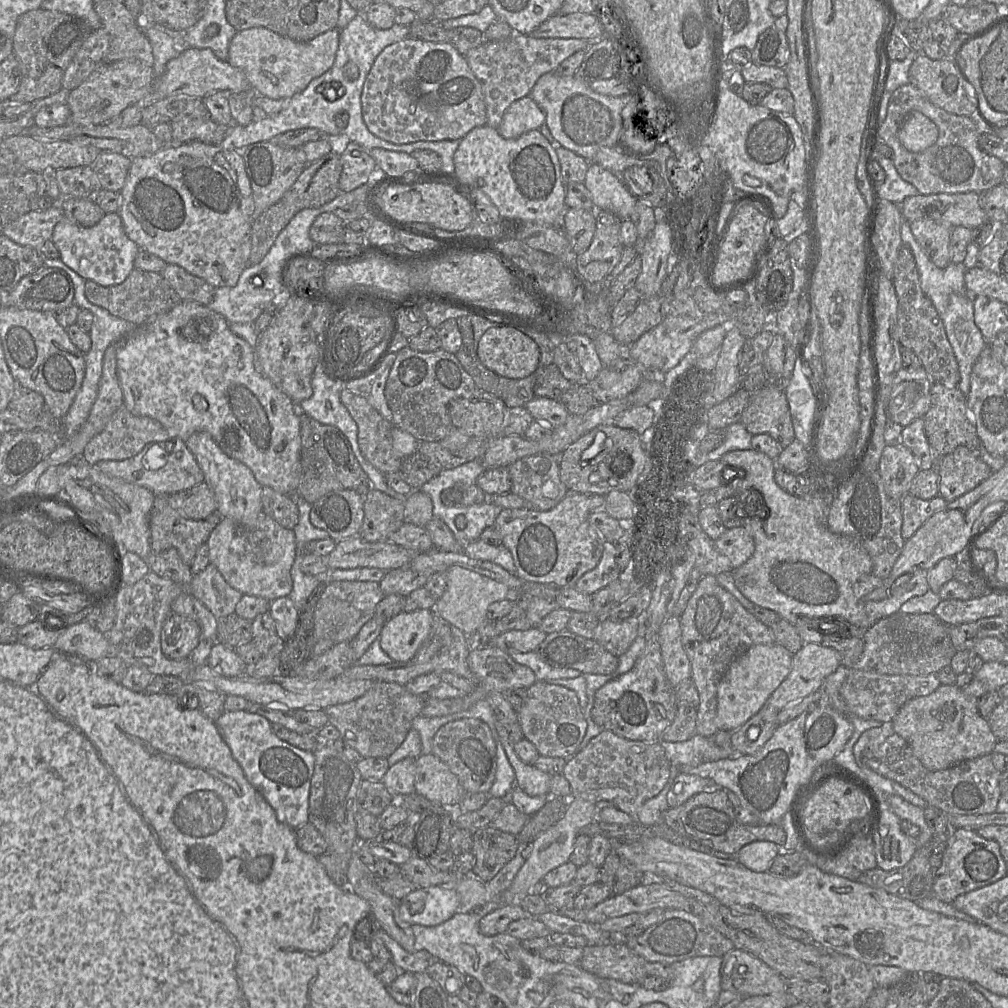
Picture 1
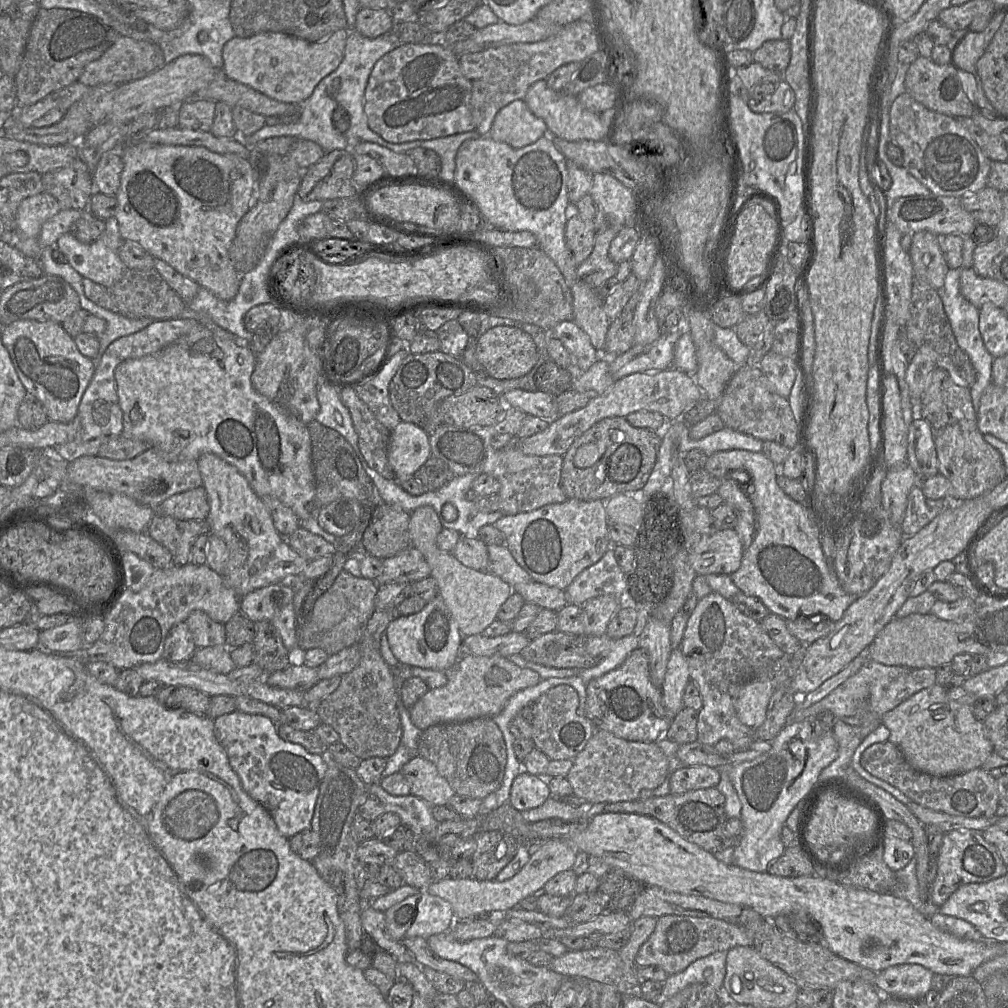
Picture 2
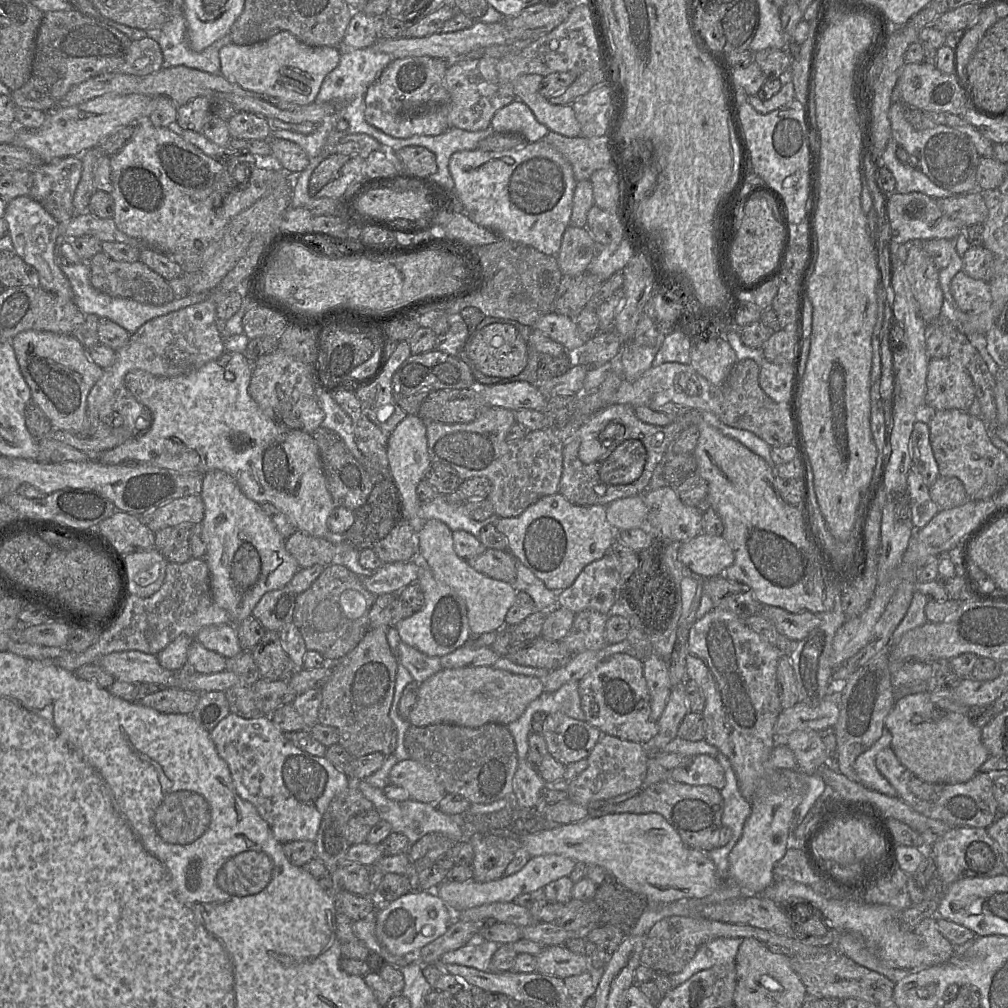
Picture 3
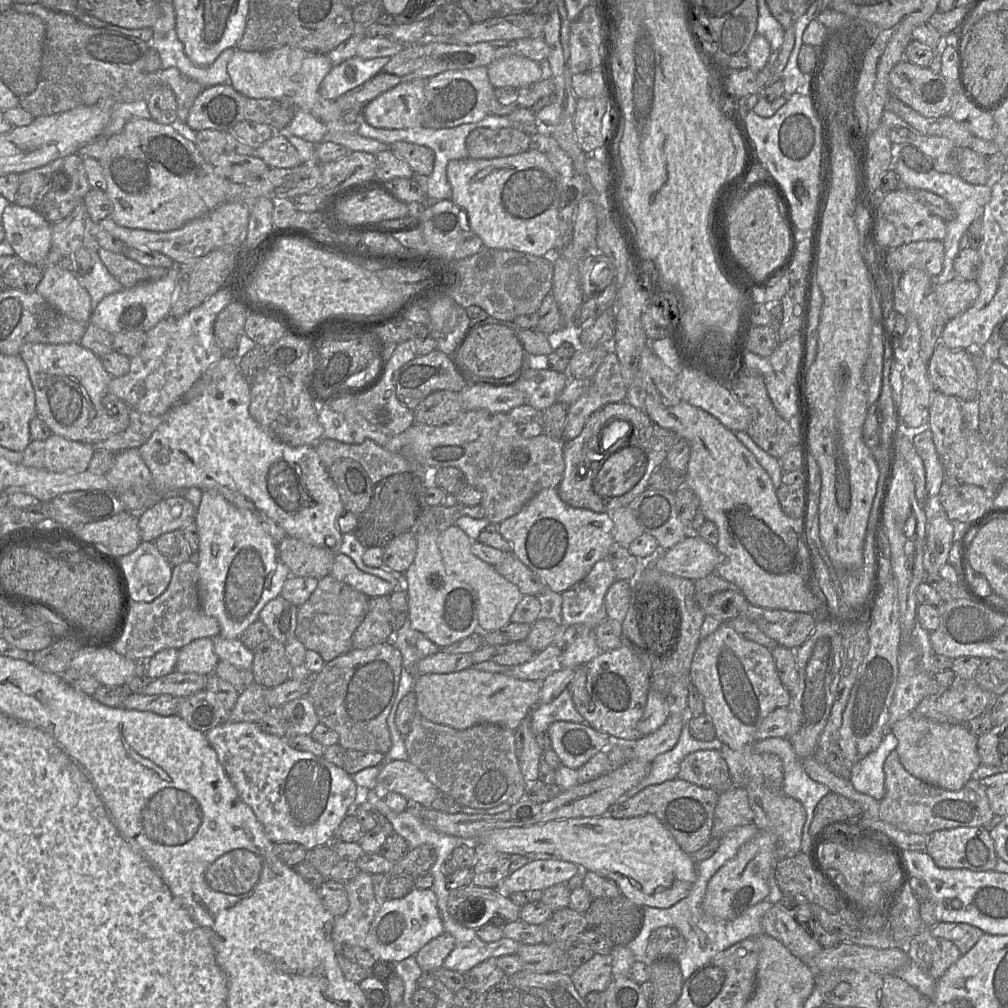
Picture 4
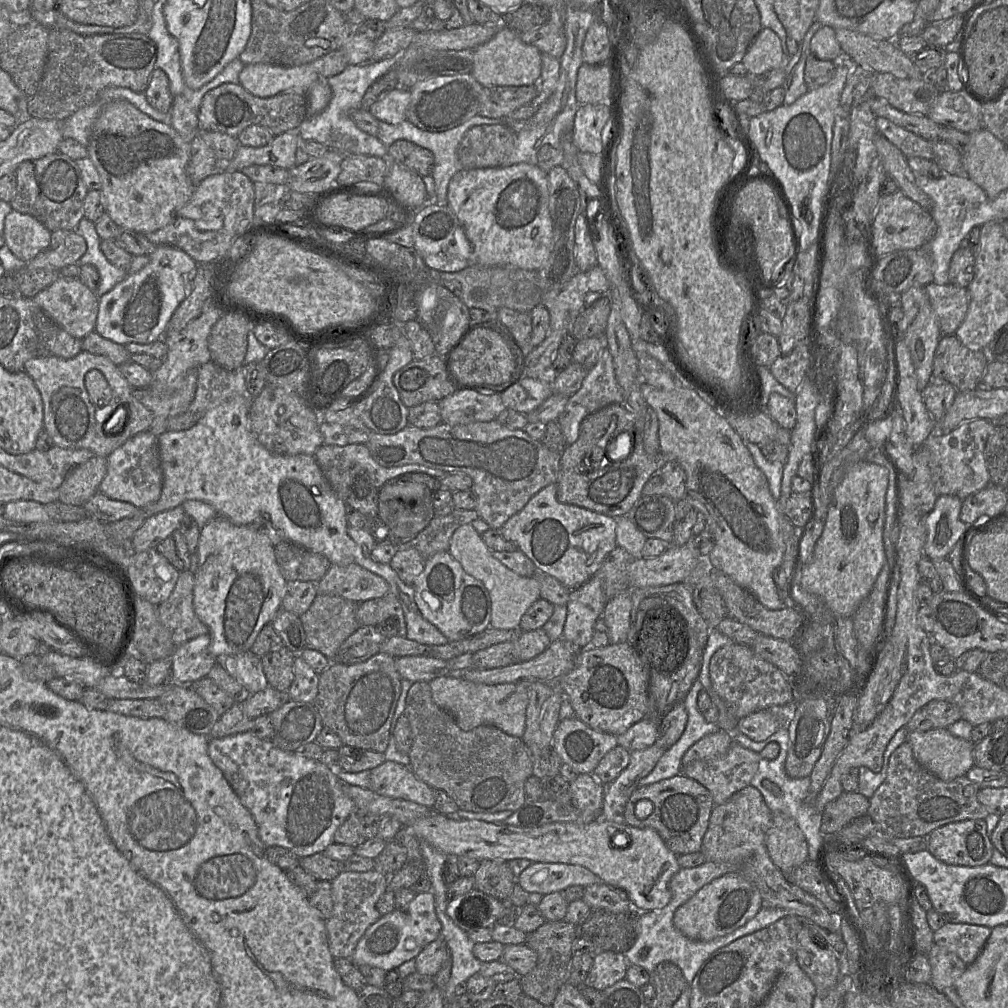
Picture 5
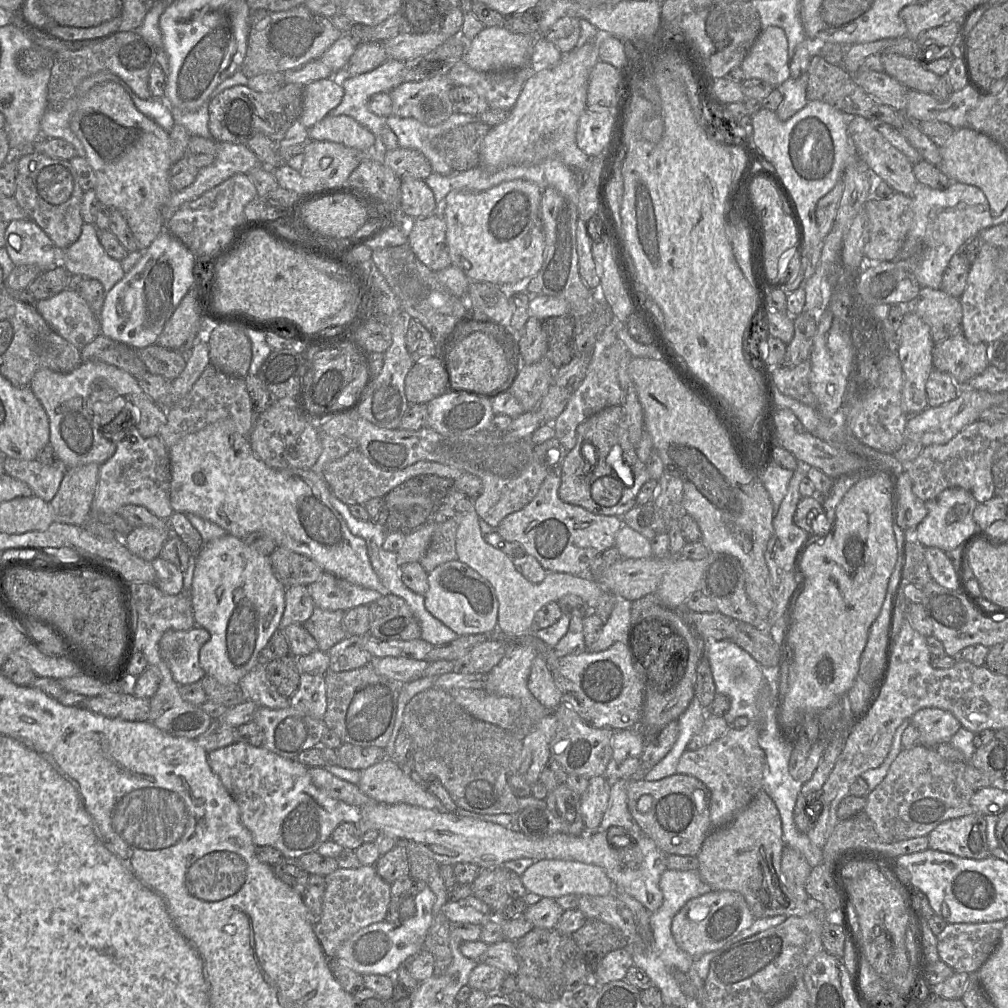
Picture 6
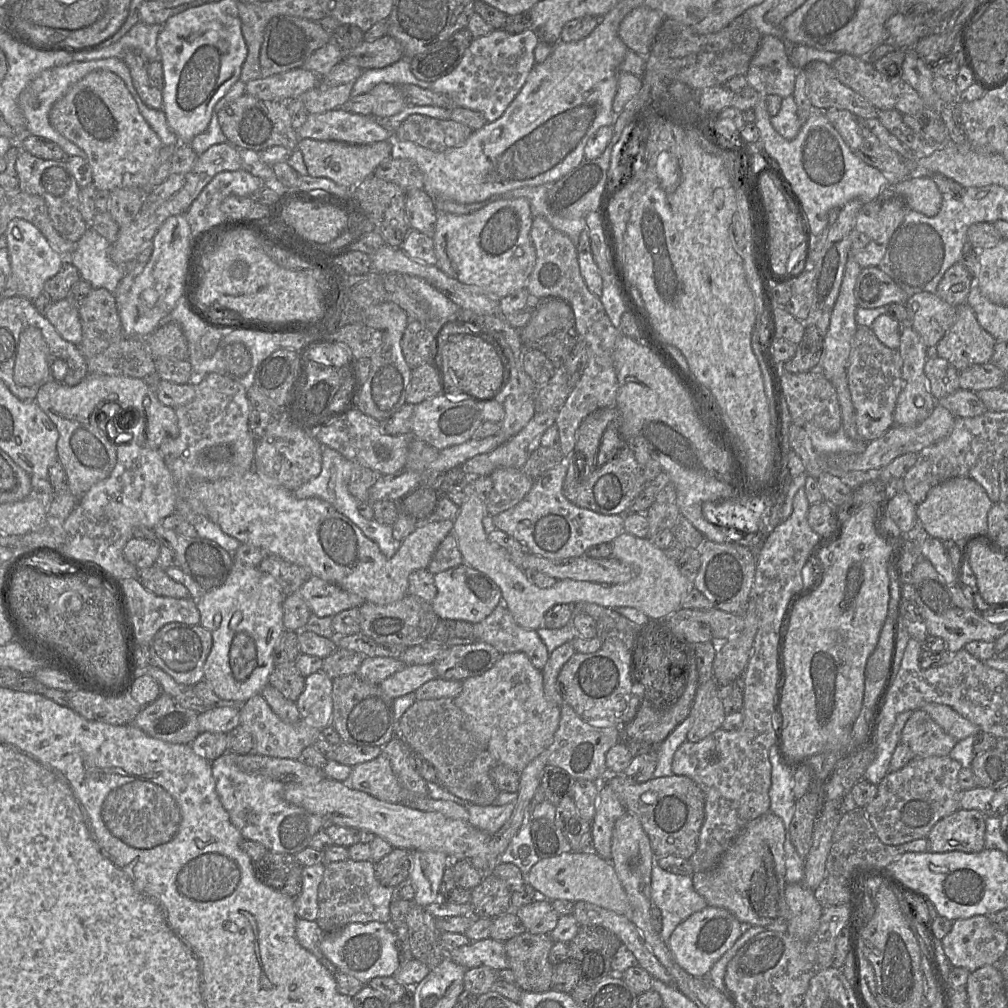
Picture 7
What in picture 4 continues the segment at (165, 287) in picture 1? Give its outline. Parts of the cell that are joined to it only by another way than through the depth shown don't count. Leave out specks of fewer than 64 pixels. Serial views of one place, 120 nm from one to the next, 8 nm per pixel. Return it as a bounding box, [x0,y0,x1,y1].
[98,247,149,288]

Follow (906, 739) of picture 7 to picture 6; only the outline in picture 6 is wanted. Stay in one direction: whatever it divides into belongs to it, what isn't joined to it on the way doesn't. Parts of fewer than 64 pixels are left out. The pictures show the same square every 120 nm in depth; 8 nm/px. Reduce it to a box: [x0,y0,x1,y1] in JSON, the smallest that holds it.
[911,708,961,748]

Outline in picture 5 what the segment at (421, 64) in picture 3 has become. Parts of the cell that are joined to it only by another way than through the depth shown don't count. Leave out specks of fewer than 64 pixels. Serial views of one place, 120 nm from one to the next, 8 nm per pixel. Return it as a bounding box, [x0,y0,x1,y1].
[368,89,410,125]

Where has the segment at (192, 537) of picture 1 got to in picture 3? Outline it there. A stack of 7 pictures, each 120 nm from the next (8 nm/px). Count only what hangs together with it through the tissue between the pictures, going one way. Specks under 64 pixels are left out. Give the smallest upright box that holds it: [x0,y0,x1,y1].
[155,525,197,564]

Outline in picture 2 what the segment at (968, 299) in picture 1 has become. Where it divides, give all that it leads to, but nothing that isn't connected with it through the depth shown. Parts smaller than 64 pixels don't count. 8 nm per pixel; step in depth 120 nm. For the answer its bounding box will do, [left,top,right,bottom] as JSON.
[938,267,994,413]

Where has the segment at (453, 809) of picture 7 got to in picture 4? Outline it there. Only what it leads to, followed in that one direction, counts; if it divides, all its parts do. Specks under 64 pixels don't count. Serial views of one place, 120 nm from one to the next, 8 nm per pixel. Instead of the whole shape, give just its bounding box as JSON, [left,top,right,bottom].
[377,760,439,806]

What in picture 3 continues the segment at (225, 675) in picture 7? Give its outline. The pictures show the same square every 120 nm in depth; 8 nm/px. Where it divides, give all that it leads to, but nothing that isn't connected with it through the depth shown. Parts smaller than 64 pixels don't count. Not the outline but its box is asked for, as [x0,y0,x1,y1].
[200,470,300,624]

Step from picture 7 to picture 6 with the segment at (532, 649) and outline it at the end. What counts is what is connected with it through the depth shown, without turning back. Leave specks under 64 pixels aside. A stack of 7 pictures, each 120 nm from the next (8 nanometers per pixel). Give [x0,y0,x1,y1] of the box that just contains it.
[527,655,562,710]

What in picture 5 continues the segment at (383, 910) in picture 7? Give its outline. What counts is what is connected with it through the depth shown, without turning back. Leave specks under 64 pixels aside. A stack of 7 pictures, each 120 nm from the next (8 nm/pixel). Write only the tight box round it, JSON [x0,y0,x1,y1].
[326,869,389,959]

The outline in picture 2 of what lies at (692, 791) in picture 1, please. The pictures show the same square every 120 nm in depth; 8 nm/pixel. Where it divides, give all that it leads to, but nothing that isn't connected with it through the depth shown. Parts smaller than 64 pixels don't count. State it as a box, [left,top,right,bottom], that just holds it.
[670,765,720,794]

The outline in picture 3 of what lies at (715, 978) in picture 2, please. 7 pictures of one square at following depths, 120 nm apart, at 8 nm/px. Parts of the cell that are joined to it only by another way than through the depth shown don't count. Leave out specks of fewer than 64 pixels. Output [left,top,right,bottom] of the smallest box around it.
[668,938,742,987]

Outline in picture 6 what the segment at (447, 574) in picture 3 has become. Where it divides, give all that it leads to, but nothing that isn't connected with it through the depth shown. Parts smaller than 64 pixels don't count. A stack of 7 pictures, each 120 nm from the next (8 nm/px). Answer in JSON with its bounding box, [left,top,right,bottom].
[456,509,605,634]

